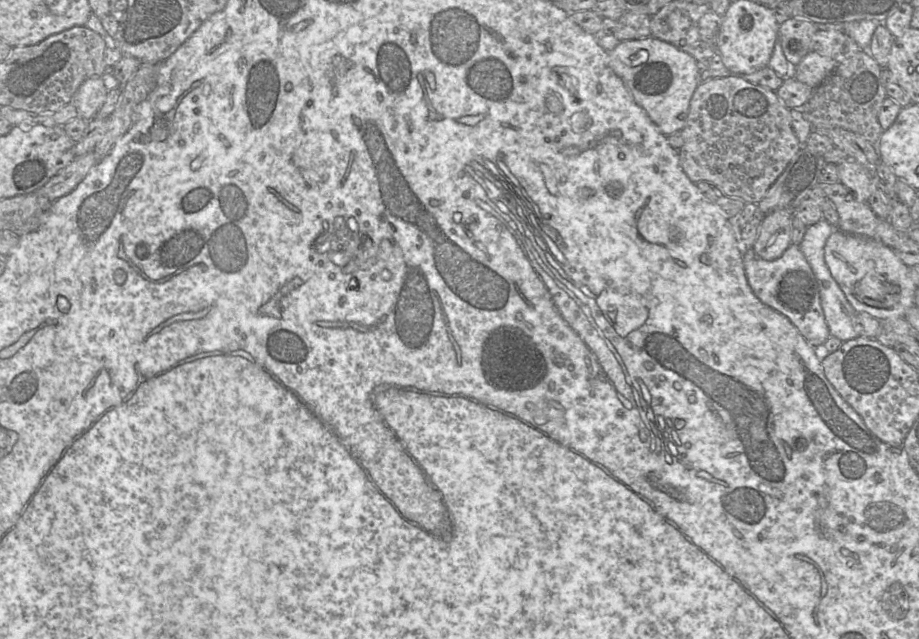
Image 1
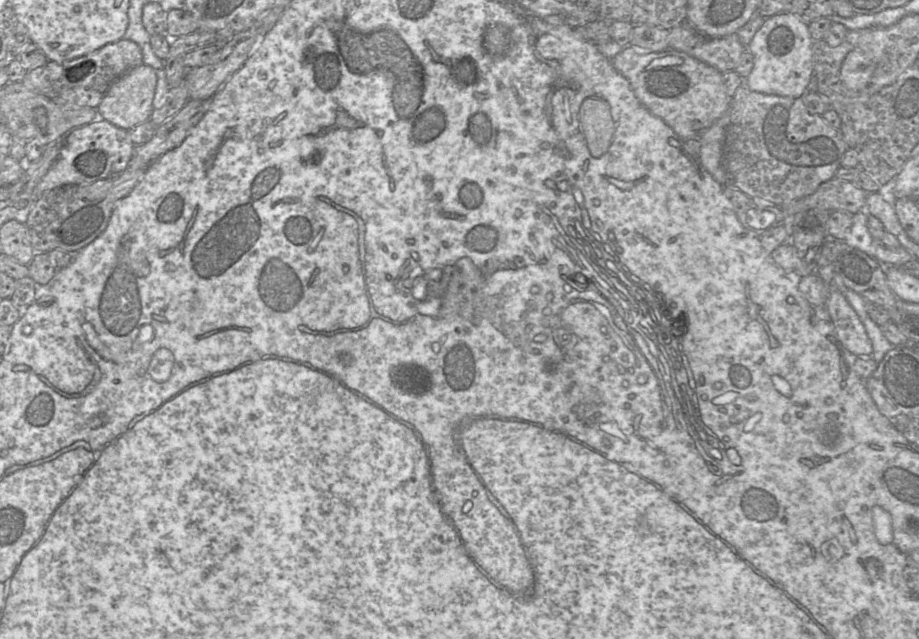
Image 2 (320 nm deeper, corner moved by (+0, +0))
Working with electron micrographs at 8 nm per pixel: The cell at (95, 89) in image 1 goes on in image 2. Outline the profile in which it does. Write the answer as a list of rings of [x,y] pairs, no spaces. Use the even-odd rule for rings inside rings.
[[[141,64],[118,78],[108,89],[97,106],[100,117],[114,126],[130,130],[149,120],[153,111],[158,75],[151,66]]]

